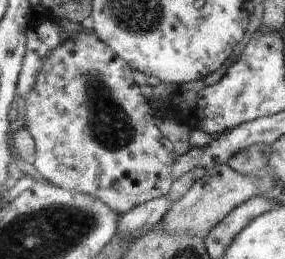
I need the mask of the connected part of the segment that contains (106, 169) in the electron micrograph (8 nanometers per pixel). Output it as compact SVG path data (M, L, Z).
M82 32L68 35L66 42L60 48L57 48L50 55L50 58L46 59L45 65L42 67L38 77L38 85L35 85L33 93L26 100L26 105L28 106L26 124L36 141L36 150L38 151L36 168L39 173L46 180L66 190L91 194L94 198L105 202L113 211L117 211L120 216L131 213L134 209L138 209L140 205L146 204L156 197L167 195L171 187L171 164L175 162L173 144L155 126L153 108L147 102L147 98L143 96L141 86L135 82L135 72L133 71L134 68L97 34L95 36Z

